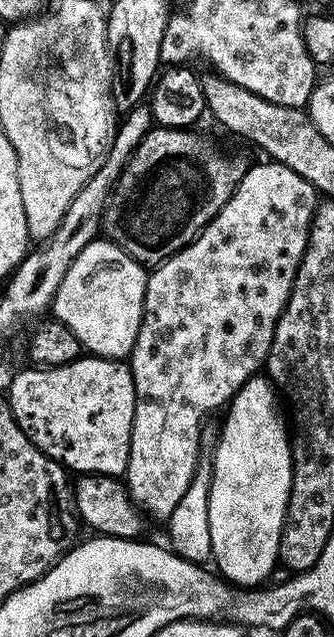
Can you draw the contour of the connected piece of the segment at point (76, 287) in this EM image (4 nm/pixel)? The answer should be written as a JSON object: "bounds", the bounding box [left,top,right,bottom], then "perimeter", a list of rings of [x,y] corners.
{"bounds":[52,238,147,360],"perimeter":[[[95,238],[91,240],[80,254],[68,266],[68,274],[60,282],[60,290],[56,290],[54,302],[52,305],[53,319],[58,320],[68,327],[77,329],[78,323],[82,320],[82,304],[78,300],[86,300],[86,336],[84,332],[84,348],[87,353],[95,356],[104,356],[112,360],[122,360],[129,357],[134,343],[140,330],[142,321],[142,307],[146,297],[146,277],[147,269],[142,269],[143,265],[139,261],[133,260],[130,255],[118,247],[113,240],[109,238]]]}

